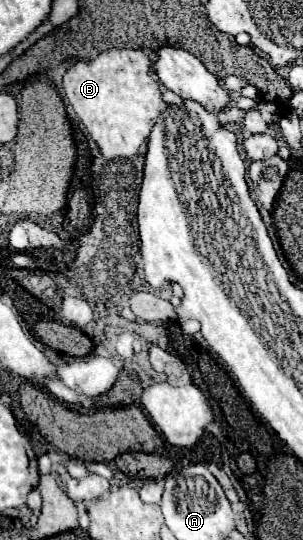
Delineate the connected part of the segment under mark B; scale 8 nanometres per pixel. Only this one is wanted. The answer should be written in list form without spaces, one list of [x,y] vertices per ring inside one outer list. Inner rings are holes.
[[[111,48],[95,60],[77,60],[63,74],[65,96],[79,122],[95,140],[105,158],[129,158],[139,152],[151,126],[167,104],[161,98],[159,82],[151,72],[151,60],[137,50]]]

